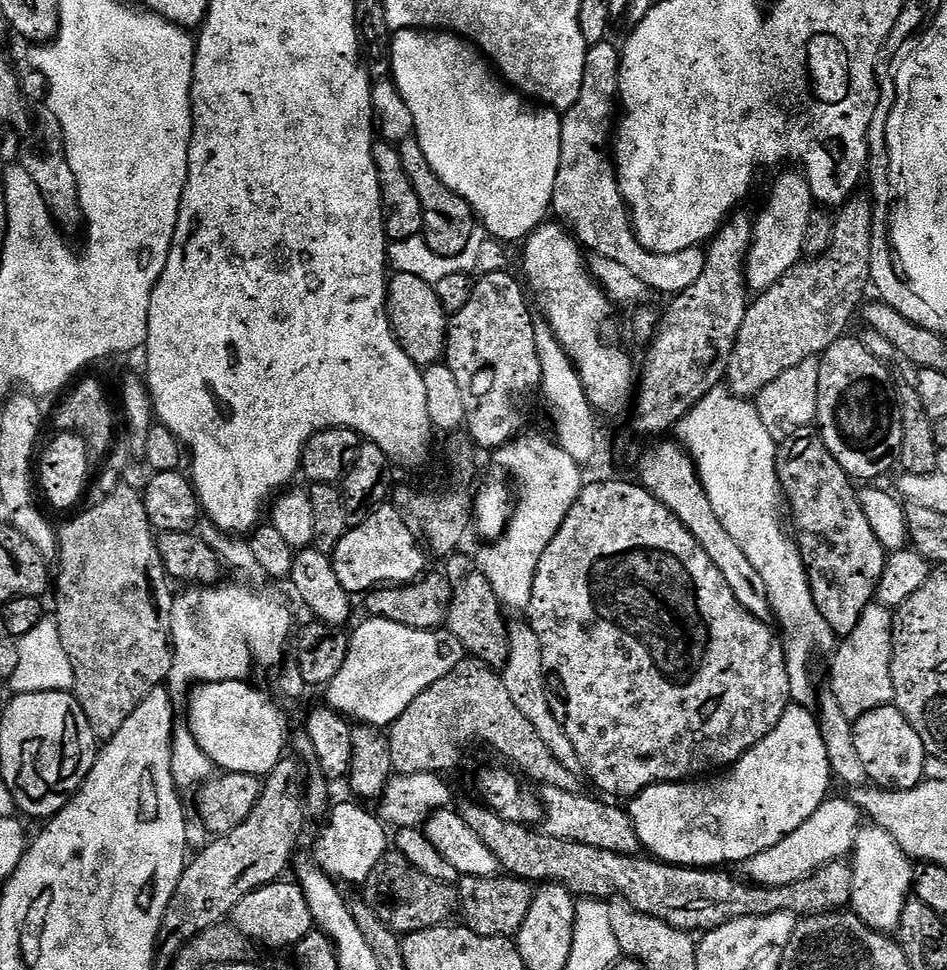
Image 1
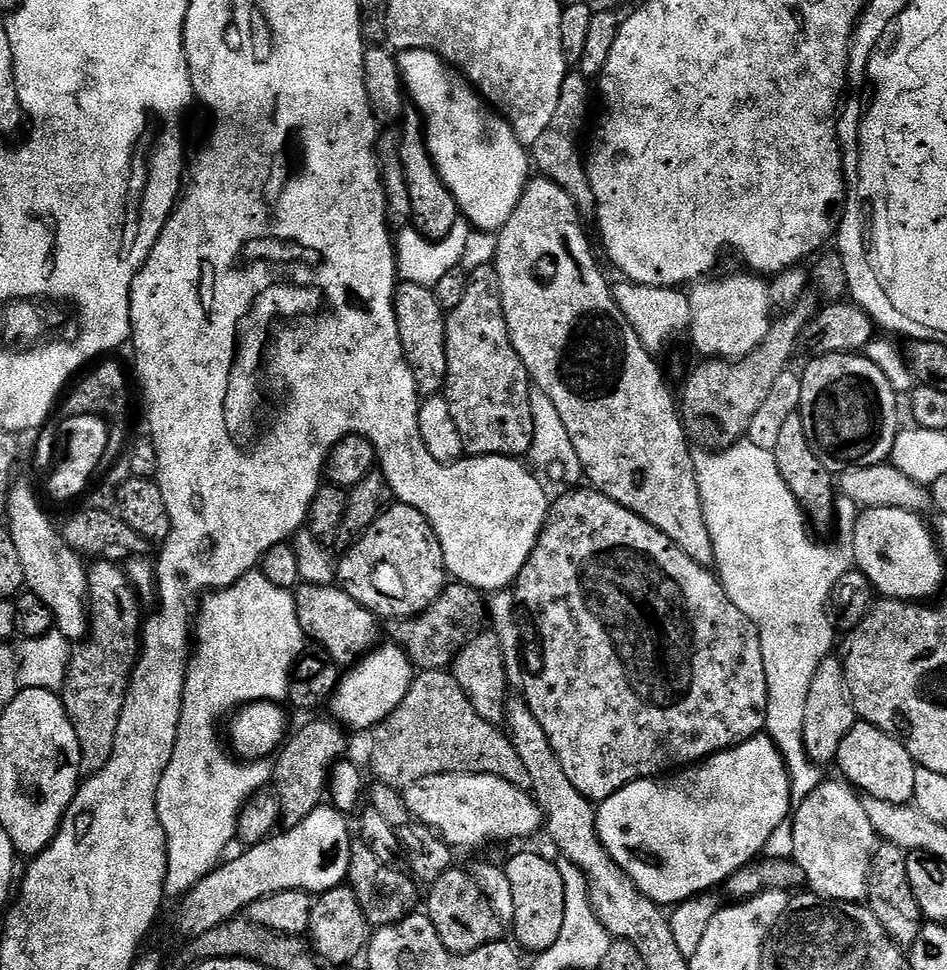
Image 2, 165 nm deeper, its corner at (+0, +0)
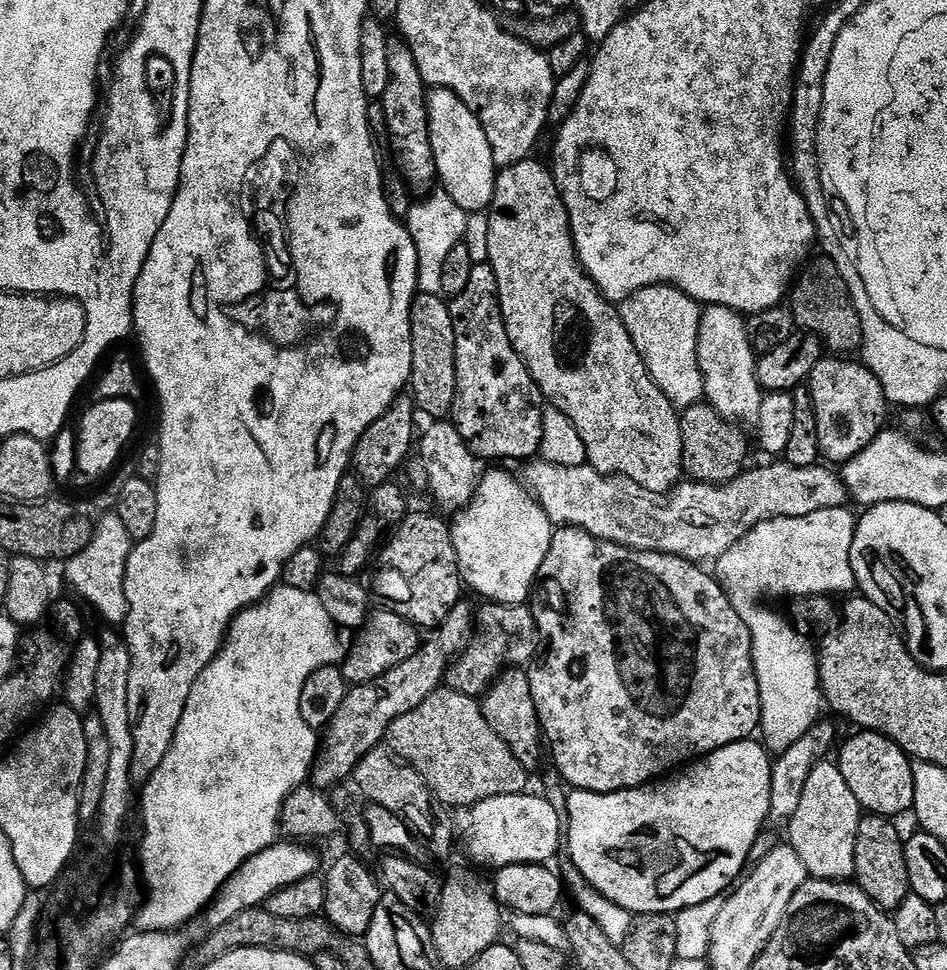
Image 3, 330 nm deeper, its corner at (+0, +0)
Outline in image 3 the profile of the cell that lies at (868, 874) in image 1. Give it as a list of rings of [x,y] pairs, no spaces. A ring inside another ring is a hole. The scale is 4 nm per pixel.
[[[816,763],[806,778],[798,810],[786,824],[787,843],[802,858],[802,866],[806,866],[811,879],[848,882],[856,875],[856,831],[862,809],[858,798],[850,794],[850,786],[846,786],[839,767],[826,763]]]

